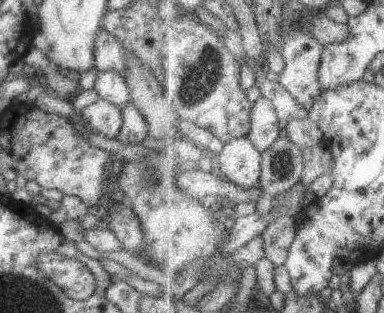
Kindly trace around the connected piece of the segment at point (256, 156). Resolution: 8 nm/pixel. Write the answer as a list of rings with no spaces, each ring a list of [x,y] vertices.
[[[250,136],[234,139],[219,155],[221,173],[246,188],[261,186],[264,155]]]

